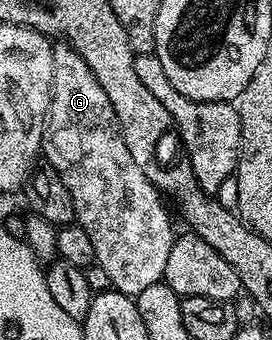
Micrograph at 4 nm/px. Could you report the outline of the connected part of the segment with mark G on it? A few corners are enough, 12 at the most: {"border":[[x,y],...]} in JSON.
{"border":[[52,46],[42,154],[112,288],[160,282],[177,231],[113,105]]}

